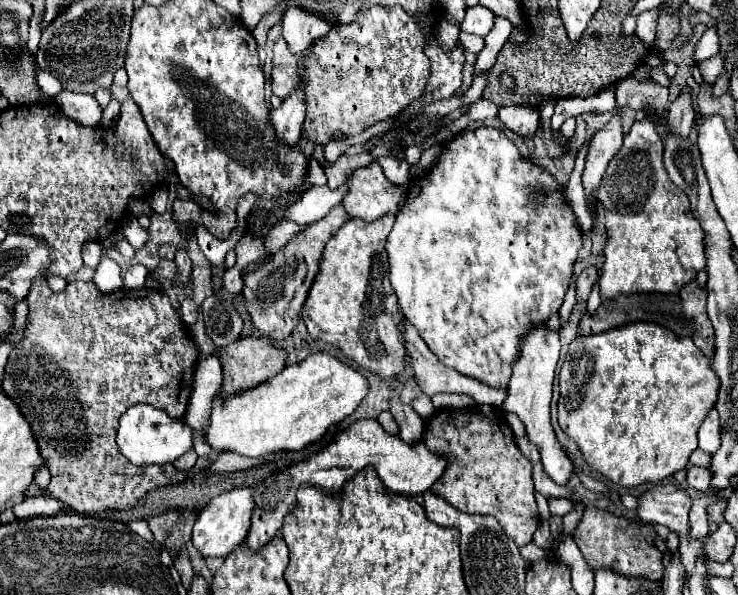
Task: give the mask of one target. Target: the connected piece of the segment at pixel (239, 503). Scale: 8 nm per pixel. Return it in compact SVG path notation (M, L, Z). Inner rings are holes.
M253 486L247 488L235 488L231 492L223 492L215 496L197 516L197 522L193 526L193 544L195 548L205 556L227 556L231 550L235 550L245 538L251 524L251 510L253 510Z

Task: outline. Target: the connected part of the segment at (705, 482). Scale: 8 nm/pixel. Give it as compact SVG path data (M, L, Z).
M691 466L689 468L689 484L691 484L691 488L695 488L699 492L707 492L711 488L711 470Z

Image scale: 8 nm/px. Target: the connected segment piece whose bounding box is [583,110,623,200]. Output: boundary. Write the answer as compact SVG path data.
M619 110L617 114L613 114L607 126L599 130L589 142L589 154L587 154L585 172L583 172L583 186L591 200L595 200L595 188L599 186L603 178L607 162L621 148L621 142L623 142L623 120L621 120L621 110Z

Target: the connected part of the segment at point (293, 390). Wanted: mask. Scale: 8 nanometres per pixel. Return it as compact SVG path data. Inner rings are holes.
M319 352L311 354L301 362L285 366L283 372L279 372L275 378L269 378L267 382L261 382L261 386L255 386L251 390L241 390L241 394L227 394L223 396L221 390L213 396L209 426L205 428L205 440L213 450L219 452L233 452L247 458L259 458L273 452L289 452L289 450L301 450L311 442L321 440L329 426L339 424L347 416L355 412L359 402L367 394L367 380L341 360L337 360L331 354Z

